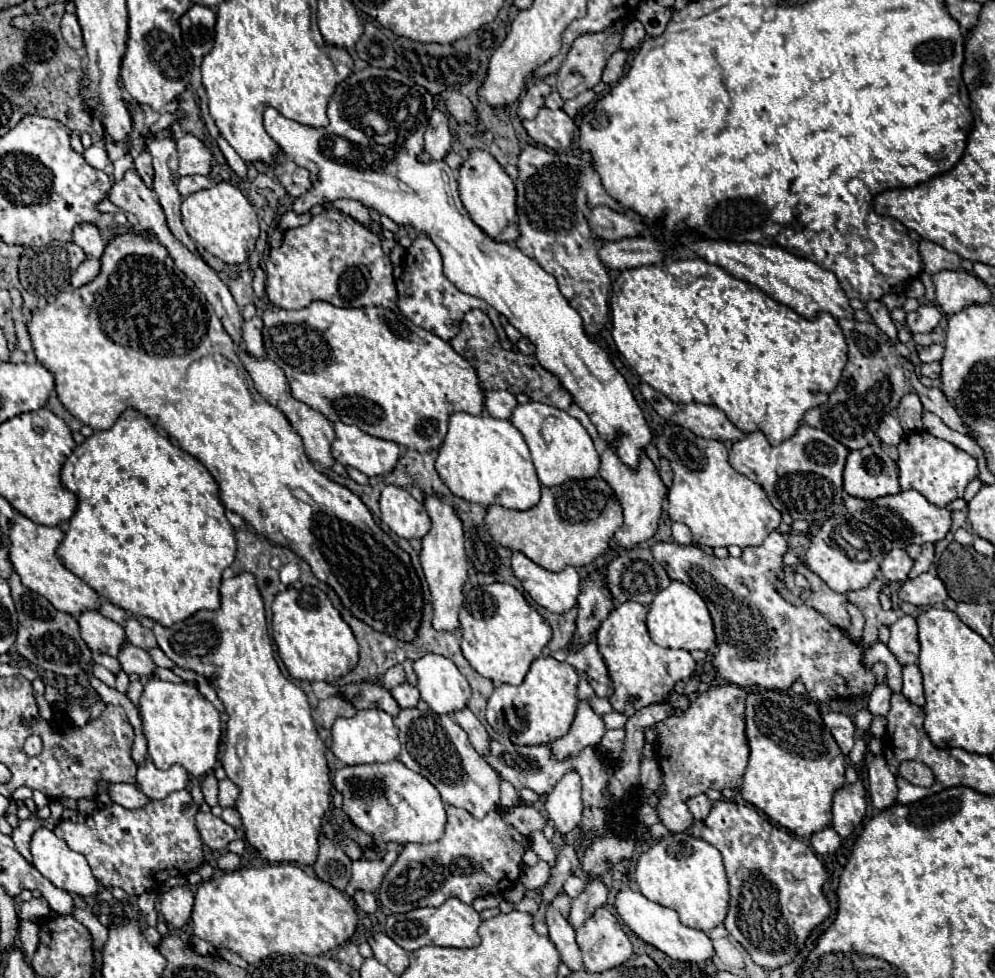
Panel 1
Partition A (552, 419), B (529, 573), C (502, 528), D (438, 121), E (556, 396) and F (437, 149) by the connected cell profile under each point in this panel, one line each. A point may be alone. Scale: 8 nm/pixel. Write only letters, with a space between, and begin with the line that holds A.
A
B
C
D F
E

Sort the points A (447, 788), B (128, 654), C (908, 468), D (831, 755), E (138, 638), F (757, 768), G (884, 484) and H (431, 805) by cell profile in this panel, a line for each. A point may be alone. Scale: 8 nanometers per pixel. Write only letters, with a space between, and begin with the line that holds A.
A
B
C
D F
E
G
H

